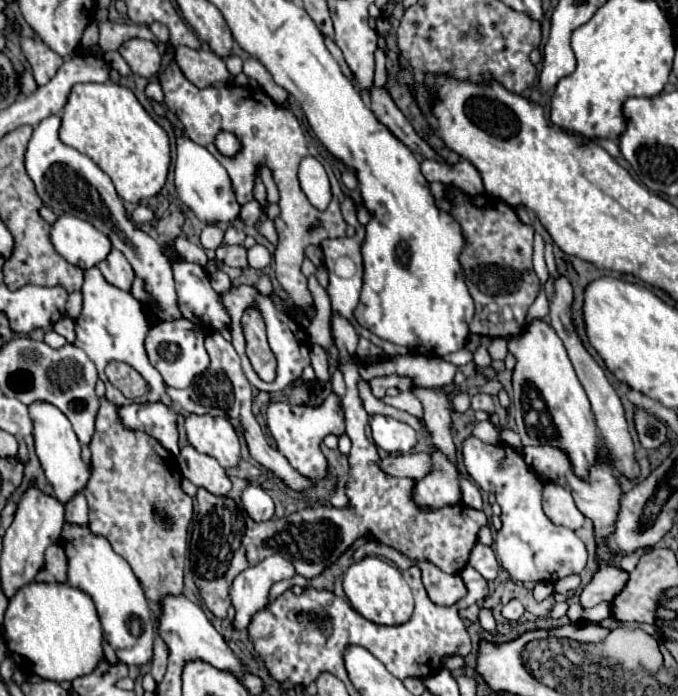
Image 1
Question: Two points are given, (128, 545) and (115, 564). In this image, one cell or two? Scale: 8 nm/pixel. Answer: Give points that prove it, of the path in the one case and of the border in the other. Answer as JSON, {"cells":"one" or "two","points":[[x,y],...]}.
{"cells":"two","points":[[91,530],[93,533],[104,535],[110,541],[115,553],[121,555],[129,563],[144,592]]}

